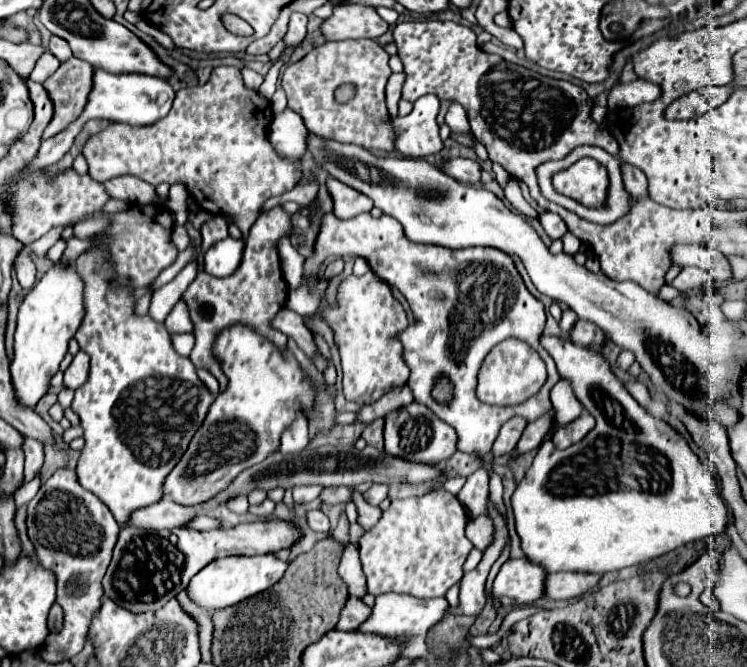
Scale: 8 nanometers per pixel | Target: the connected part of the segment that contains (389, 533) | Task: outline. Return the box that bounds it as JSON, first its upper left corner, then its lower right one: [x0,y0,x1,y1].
[359,490,473,598]

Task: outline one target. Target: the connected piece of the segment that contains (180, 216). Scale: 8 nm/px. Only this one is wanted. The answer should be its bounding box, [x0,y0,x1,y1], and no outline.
[167,184,187,226]

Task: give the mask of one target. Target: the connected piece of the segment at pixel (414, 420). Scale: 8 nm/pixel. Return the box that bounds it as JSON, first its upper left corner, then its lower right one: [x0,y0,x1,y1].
[383,402,457,462]

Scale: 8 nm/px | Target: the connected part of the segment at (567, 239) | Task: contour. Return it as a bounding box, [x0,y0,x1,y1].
[561,232,581,256]

